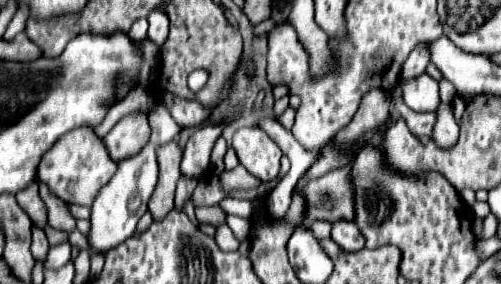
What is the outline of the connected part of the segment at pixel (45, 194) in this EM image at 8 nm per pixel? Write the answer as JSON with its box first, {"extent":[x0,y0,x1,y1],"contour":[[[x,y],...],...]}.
{"extent":[37,180,76,232],"contour":[[[37,180],[39,184],[40,196],[44,200],[44,204],[48,206],[48,224],[52,228],[58,228],[58,230],[66,230],[66,232],[72,232],[72,228],[76,228],[76,220],[70,216],[66,204],[56,198],[54,194],[50,194],[48,186],[42,186],[42,182]]]}

